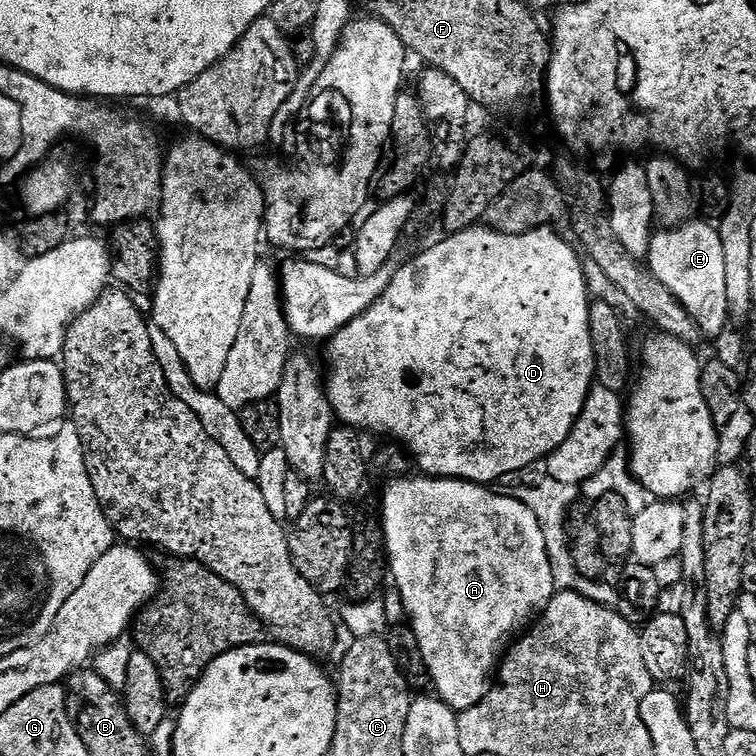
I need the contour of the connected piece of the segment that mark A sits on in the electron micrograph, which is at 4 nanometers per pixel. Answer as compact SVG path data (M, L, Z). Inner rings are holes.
M423 474L389 480L392 481L384 488L384 497L380 500L380 517L378 517L380 531L384 534L386 564L390 569L391 579L392 576L396 579L400 600L404 603L409 618L412 619L409 620L410 626L418 638L418 646L422 646L422 658L425 666L428 667L431 687L435 695L445 700L459 714L470 710L470 706L482 702L482 698L494 683L494 669L497 667L498 658L503 657L513 637L543 613L544 607L551 602L558 591L552 573L552 563L546 554L546 538L542 534L542 526L538 526L538 518L534 518L534 510L530 510L530 506L526 506L521 500L515 500L510 494L501 494L491 487L472 484L468 480L445 480Z

